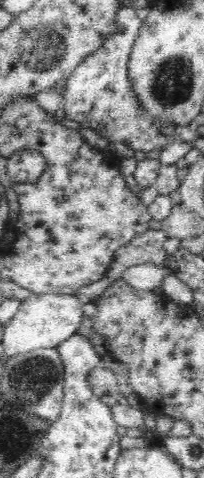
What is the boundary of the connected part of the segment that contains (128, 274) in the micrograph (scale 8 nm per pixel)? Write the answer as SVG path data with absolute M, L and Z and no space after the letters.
M137 263L131 265L123 271L122 279L127 281L127 284L133 285L138 289L153 290L156 287L161 287L165 277L169 276L171 271L164 263Z

